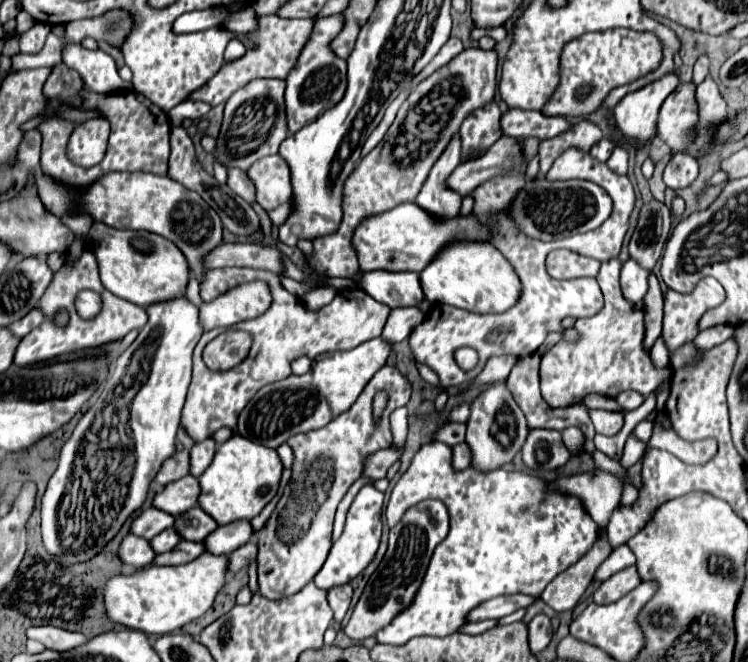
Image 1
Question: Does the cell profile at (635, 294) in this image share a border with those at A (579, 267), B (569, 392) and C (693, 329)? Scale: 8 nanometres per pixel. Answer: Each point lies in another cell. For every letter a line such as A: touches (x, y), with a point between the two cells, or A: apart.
A: apart
B: touches (621, 288)
C: apart

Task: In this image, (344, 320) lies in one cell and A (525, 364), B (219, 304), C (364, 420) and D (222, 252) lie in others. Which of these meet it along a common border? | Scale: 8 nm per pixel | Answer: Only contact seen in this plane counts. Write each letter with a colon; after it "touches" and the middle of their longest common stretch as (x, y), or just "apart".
A: apart
B: touches (241, 284)
C: apart
D: touches (246, 267)

